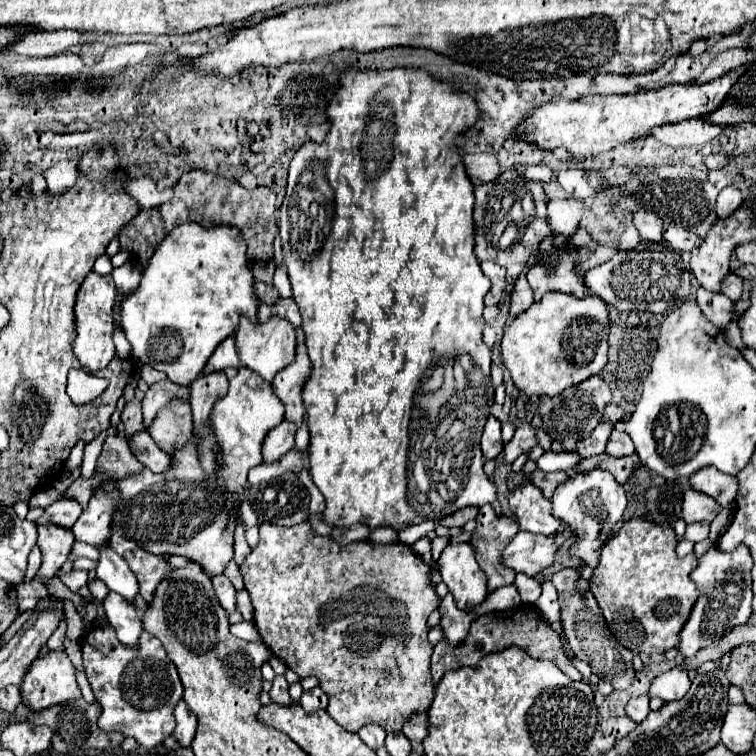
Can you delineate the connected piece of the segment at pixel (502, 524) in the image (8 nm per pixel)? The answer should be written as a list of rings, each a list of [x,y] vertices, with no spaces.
[[[483,505],[479,509],[477,527],[469,543],[475,549],[481,571],[489,579],[491,591],[503,585],[511,585],[515,579],[515,573],[509,573],[509,569],[501,569],[501,565],[497,565],[497,557],[501,555],[501,549],[505,549],[505,545],[517,535],[517,531],[517,523],[509,517],[497,517],[491,505]]]

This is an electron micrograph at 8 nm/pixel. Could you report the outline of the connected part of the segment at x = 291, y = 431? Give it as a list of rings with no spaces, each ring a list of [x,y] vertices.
[[[283,421],[279,427],[275,427],[263,443],[263,461],[277,461],[279,457],[283,457],[287,451],[293,449],[295,445],[295,431],[297,425],[291,421]]]

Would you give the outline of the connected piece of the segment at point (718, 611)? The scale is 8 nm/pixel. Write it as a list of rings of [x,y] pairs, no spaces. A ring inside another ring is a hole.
[[[739,545],[729,553],[711,547],[699,559],[699,565],[691,571],[691,579],[697,583],[701,595],[697,605],[693,607],[689,621],[685,623],[685,629],[679,635],[679,653],[683,657],[693,657],[699,649],[711,645],[713,641],[719,641],[725,633],[729,633],[737,625],[743,625],[751,617],[751,567],[753,559],[747,545]]]

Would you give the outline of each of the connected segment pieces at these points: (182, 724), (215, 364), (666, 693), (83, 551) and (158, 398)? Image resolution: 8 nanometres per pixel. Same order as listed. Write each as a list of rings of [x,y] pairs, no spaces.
[[[179,701],[177,707],[175,707],[175,721],[177,721],[177,727],[173,729],[173,737],[183,747],[189,747],[191,741],[193,741],[193,737],[195,737],[197,719],[193,717],[193,713],[187,709],[187,705],[183,701]]]
[[[233,335],[227,337],[217,349],[215,353],[211,355],[211,359],[207,361],[205,369],[203,369],[203,375],[209,375],[213,371],[223,371],[227,367],[239,367],[239,361],[237,361],[237,349],[233,345]]]
[[[677,665],[673,667],[671,671],[665,671],[661,675],[657,675],[653,681],[651,681],[651,687],[649,687],[649,697],[659,697],[663,699],[665,703],[667,701],[673,701],[673,699],[683,699],[689,691],[689,673],[683,665]]]
[[[75,541],[71,553],[69,554],[67,561],[63,564],[61,569],[66,573],[71,572],[75,560],[82,556],[85,556],[91,560],[97,560],[99,558],[99,550],[92,545]]]
[[[163,379],[149,387],[143,397],[143,427],[149,429],[157,411],[171,399],[190,399],[190,388],[173,385],[169,379]]]

